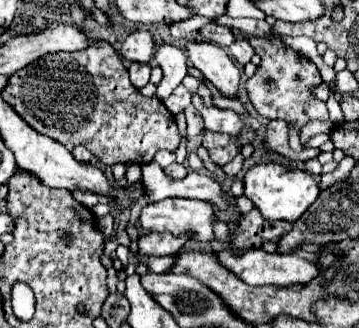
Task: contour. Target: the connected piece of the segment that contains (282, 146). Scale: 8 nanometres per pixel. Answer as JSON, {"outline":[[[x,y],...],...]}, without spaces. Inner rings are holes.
{"outline":[[[270,121],[268,127],[266,127],[266,139],[264,139],[264,145],[266,149],[270,151],[276,151],[292,161],[308,161],[308,159],[314,159],[318,157],[320,149],[302,149],[302,151],[294,151],[288,143],[288,125],[286,121]]]}

